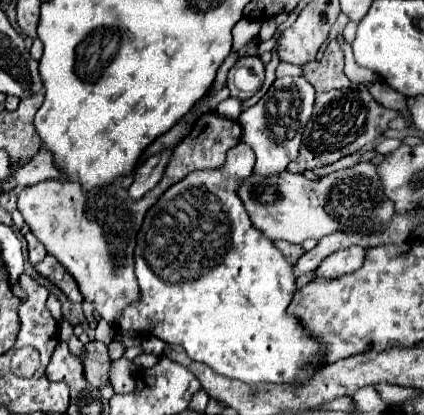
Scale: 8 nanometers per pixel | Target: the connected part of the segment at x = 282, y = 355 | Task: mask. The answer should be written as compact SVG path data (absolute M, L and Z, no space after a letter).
M239 142L237 146L233 146L227 154L227 162L223 168L219 170L197 170L191 172L187 178L183 178L181 182L177 182L175 186L171 186L161 198L159 202L147 212L145 222L137 234L137 248L135 248L135 276L139 280L139 292L141 298L139 302L133 302L131 306L127 306L121 316L117 318L117 326L121 330L135 330L135 332L155 332L151 336L163 340L165 344L179 344L185 348L187 356L195 362L203 362L209 368L213 368L217 374L227 376L227 378L235 378L241 382L273 382L273 384L303 384L311 378L311 374L315 374L321 366L323 366L323 356L327 354L327 348L311 334L305 330L305 326L299 322L297 316L289 316L287 314L287 306L295 294L295 274L291 264L285 260L285 256L281 254L281 250L275 248L275 244L265 238L263 234L259 234L259 230L255 230L255 226L249 220L249 214L243 208L243 202L239 202L239 196L235 194L235 186L239 186L239 182L243 178L247 178L253 172L255 166L255 154L251 150L251 146Z

